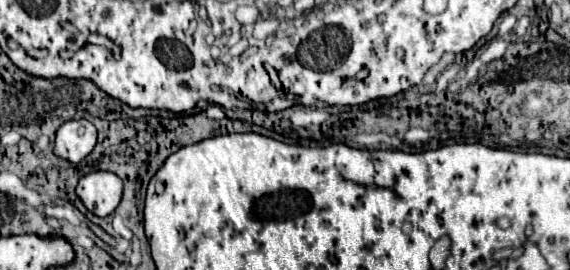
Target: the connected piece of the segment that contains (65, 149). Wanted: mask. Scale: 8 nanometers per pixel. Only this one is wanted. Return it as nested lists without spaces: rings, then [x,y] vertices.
[[[69,120],[57,130],[55,154],[69,162],[81,162],[97,144],[97,130],[89,120]]]

